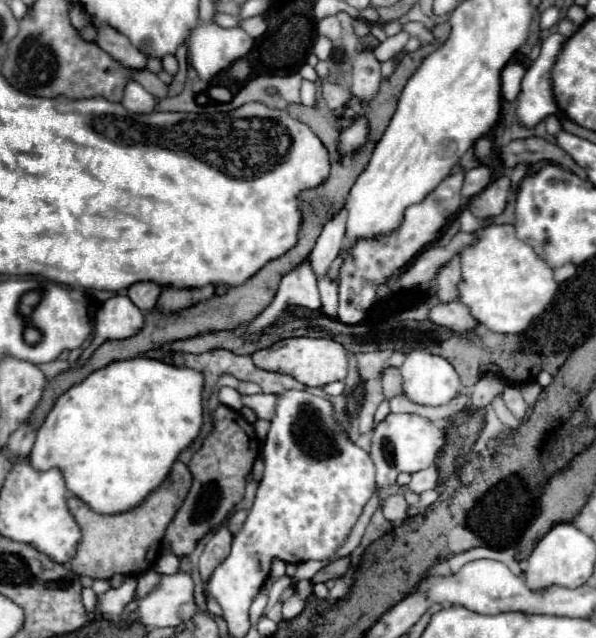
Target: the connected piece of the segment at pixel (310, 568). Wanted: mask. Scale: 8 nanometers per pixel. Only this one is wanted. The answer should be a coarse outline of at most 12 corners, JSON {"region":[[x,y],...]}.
{"region":[[308,560],[298,564],[296,578],[312,578],[328,562]]}

